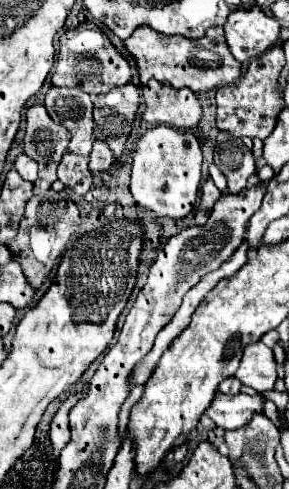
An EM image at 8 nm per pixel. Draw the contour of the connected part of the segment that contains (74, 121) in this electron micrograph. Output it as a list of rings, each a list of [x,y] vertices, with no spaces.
[[[52,87],[44,97],[48,115],[70,131],[68,151],[76,155],[90,155],[92,151],[92,99],[88,93],[76,89]]]

